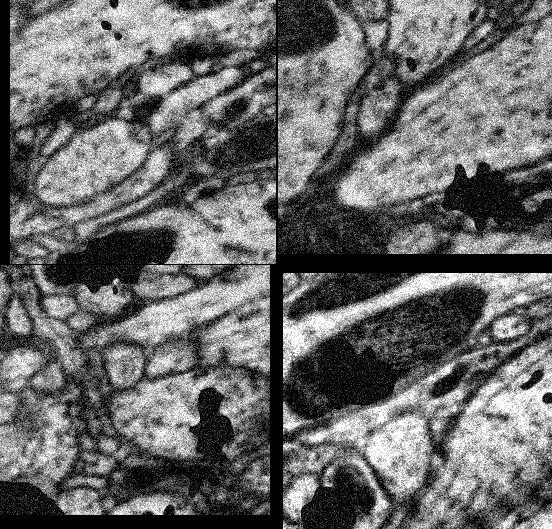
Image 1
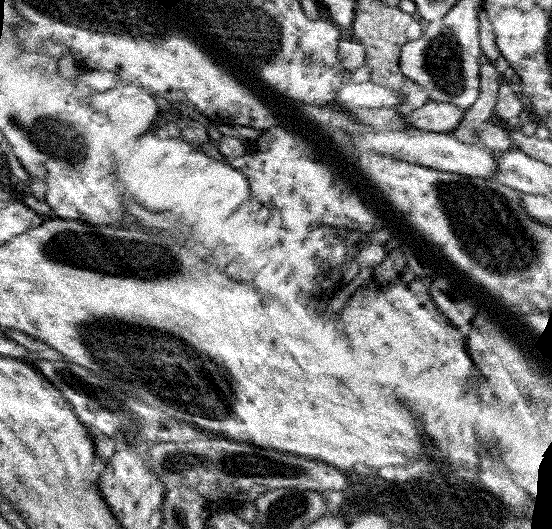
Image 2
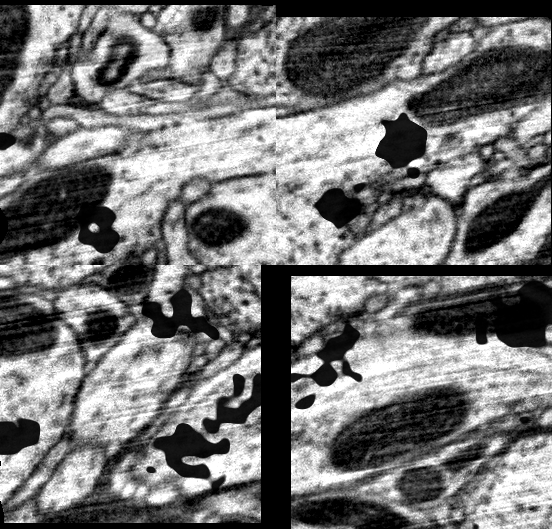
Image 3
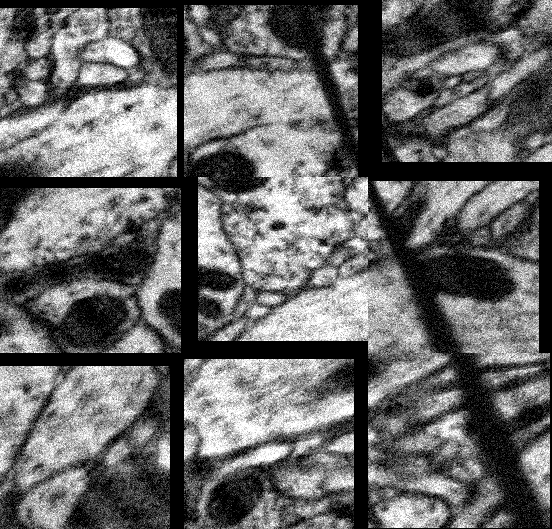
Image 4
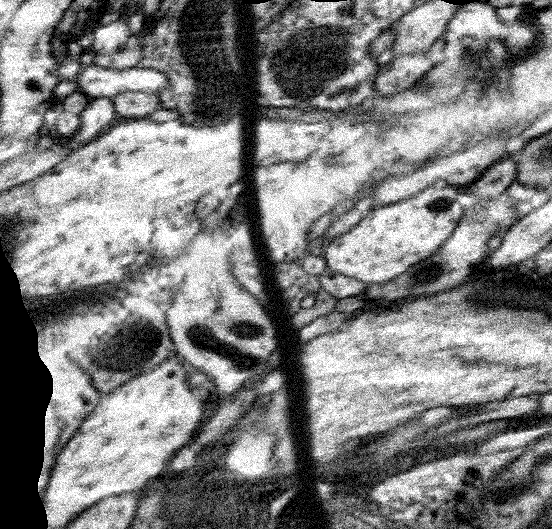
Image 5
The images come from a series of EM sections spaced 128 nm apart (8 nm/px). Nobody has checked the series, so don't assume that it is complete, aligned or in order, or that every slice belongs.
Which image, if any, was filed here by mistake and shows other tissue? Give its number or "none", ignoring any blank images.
none

